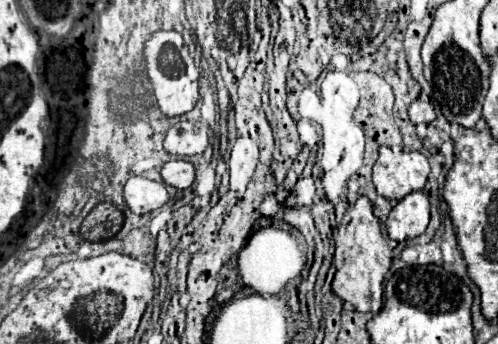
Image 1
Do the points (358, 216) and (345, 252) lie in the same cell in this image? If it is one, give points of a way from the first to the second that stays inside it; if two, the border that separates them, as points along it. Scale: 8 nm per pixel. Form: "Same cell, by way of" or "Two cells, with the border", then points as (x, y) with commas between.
Same cell, by way of (351, 232)

